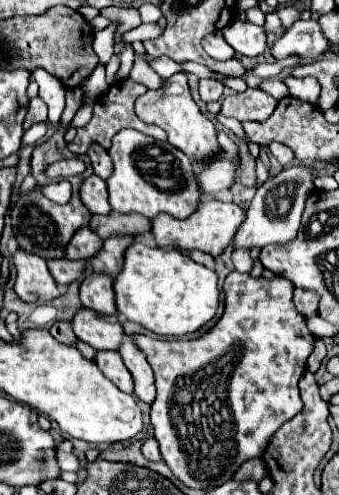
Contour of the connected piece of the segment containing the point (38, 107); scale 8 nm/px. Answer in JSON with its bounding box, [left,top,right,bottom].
[25,96,47,130]

